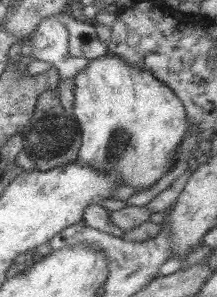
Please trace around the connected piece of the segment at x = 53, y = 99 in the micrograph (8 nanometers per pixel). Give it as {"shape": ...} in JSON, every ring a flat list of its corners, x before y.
{"shape":[[56,89,46,90,38,95,34,114,28,120,22,136,23,149,28,158,34,162,34,170,50,170,58,165,73,163,77,160,81,133,72,113,60,106]]}

